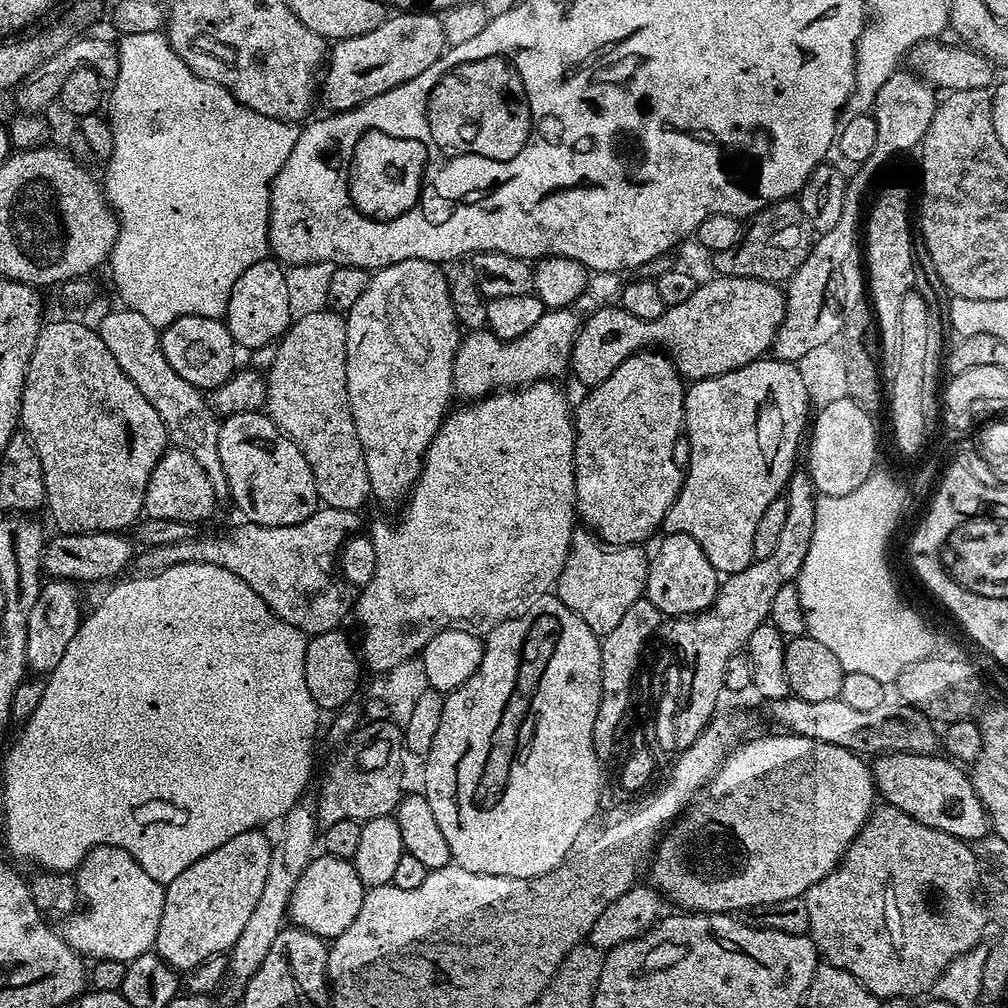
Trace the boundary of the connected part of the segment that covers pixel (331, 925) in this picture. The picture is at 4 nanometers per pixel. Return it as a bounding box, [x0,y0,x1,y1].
[287,854,365,942]

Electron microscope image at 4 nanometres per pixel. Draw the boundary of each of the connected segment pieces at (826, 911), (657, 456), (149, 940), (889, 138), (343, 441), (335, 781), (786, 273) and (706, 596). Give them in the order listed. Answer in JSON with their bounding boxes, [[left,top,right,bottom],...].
[[803,804,988,1001],[574,350,686,546],[62,848,165,962],[870,70,938,160],[266,310,370,512],[314,720,405,829],[711,198,813,284],[646,532,718,617]]

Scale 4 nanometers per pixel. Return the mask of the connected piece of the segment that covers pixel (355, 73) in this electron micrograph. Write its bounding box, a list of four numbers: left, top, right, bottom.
[318,12,445,113]

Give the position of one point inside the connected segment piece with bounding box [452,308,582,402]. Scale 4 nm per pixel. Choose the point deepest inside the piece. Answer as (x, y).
(483, 364)

